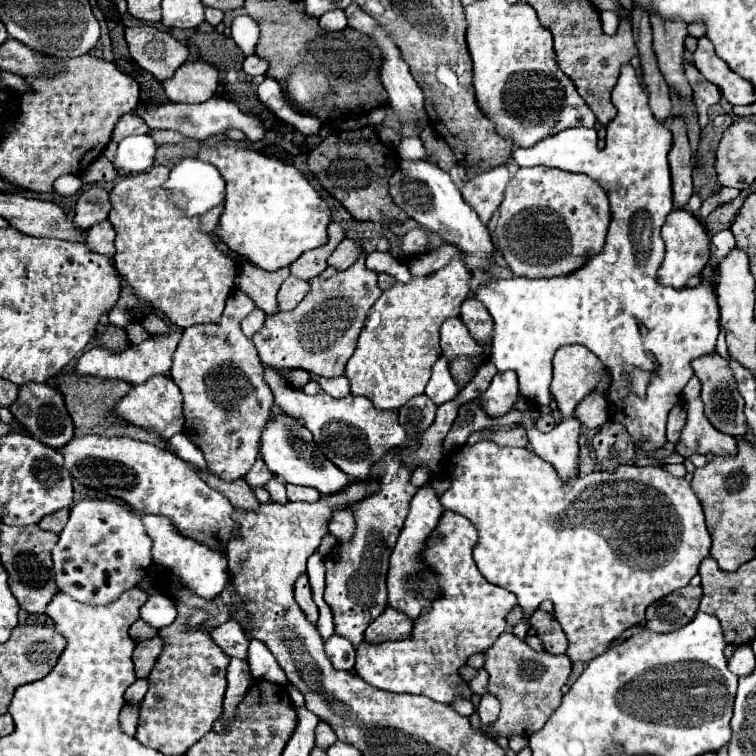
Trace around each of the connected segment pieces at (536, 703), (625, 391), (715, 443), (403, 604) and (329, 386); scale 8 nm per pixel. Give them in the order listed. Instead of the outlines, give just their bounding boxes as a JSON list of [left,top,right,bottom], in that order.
[[484,631,572,739],[476,65,736,451],[676,397,738,457],[388,485,442,619],[318,375,350,399]]

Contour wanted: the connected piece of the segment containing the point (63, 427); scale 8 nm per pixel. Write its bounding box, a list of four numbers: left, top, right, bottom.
[10,383,74,449]

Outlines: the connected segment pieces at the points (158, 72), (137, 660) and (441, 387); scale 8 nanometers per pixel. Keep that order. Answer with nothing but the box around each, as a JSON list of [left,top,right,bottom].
[[126,25,188,81],[132,637,162,679],[426,357,460,405]]

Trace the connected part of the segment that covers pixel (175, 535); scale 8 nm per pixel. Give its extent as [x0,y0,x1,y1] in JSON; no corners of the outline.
[142,515,228,599]

